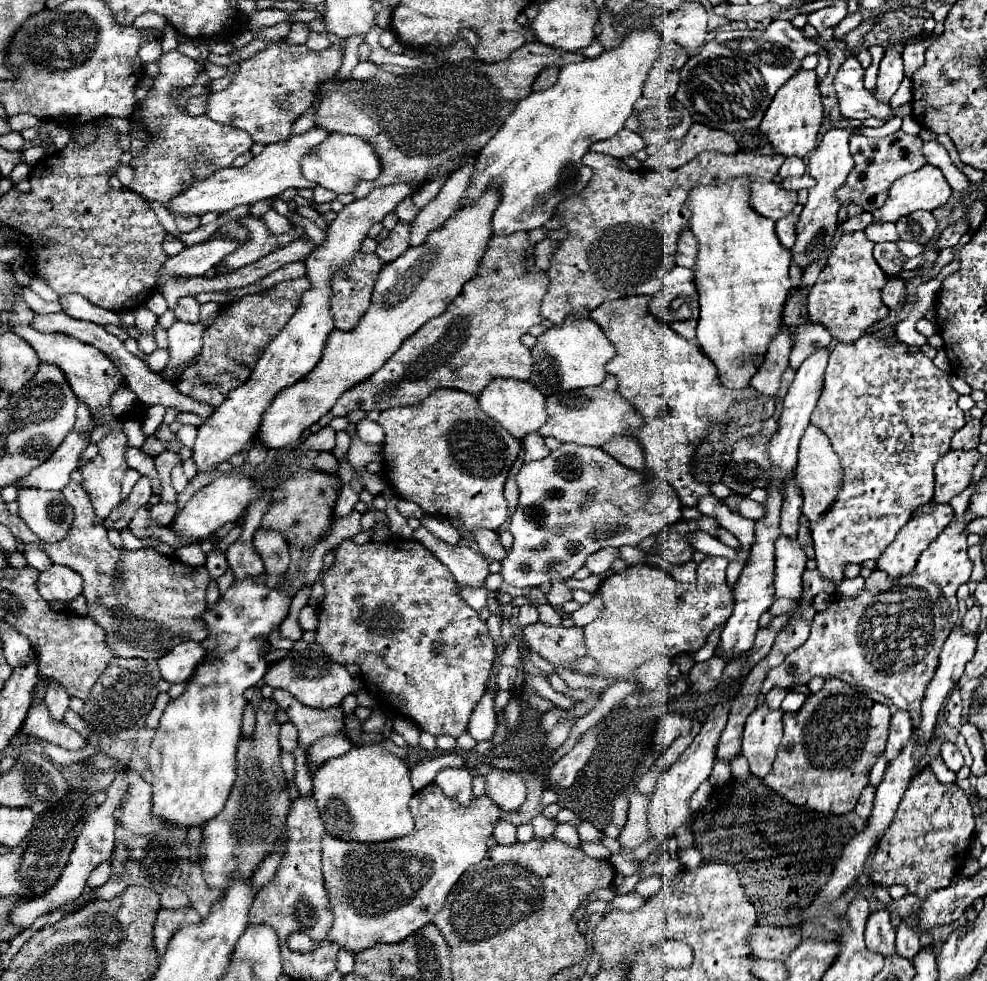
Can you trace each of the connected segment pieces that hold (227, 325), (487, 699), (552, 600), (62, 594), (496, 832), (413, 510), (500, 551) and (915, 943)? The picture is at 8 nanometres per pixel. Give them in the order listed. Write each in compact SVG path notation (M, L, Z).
M295 278L275 284L265 294L251 294L243 296L237 304L227 304L221 308L219 318L213 326L205 330L203 338L203 350L195 362L195 366L187 366L179 378L177 388L181 394L191 396L193 400L207 402L211 406L219 406L231 390L245 384L251 370L255 368L259 356L263 354L265 346L279 334L279 330L289 322L289 318L295 314L301 294L309 288L309 280Z
M485 692L483 698L479 700L479 704L475 706L473 714L471 714L467 732L477 742L487 742L493 738L495 726L497 726L497 716L493 712L493 692Z
M551 580L551 590L547 594L547 602L553 608L559 608L561 604L571 600L571 588L565 584L565 580Z
M51 564L45 572L41 572L41 576L37 580L37 588L39 588L39 594L47 602L69 604L71 600L75 600L81 594L83 580L75 570L63 568L59 564Z
M503 818L497 820L493 828L493 838L497 840L497 844L515 844L517 842L515 826L511 822L505 822Z
M399 500L399 502L397 502L397 510L399 510L403 516L407 516L407 518L421 518L421 516L423 516L421 508L419 508L417 504L413 504L413 502L407 502L407 500Z
M477 530L475 532L475 542L477 542L477 548L479 552L489 558L489 560L503 560L503 556L507 556L507 548L501 544L497 532L493 530Z
M907 920L901 922L901 926L897 928L897 954L911 960L919 948L919 928L911 926Z

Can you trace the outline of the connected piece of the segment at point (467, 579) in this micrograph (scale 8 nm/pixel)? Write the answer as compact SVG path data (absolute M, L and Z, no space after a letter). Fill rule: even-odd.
M425 528L415 530L413 538L417 542L421 542L425 548L429 548L451 570L451 574L455 576L455 580L459 584L479 586L479 584L483 584L485 576L489 574L489 568L487 568L489 562L467 546L451 546L451 544L431 536Z

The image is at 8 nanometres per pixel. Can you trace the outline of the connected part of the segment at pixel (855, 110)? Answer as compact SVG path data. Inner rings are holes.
M855 56L847 58L839 72L835 74L835 96L837 104L841 110L843 118L857 118L857 120L867 120L871 116L875 118L891 118L891 108L889 104L877 102L871 92L861 86L861 64Z

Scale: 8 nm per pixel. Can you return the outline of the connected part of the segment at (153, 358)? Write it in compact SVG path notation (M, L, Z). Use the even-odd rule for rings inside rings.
M157 348L153 354L149 354L149 358L147 358L147 366L151 368L151 372L157 372L157 374L159 374L159 372L165 368L167 358L169 358L169 352Z

